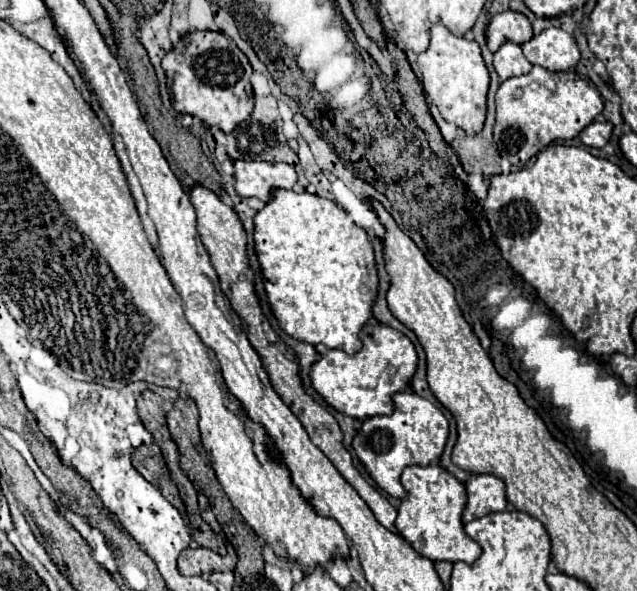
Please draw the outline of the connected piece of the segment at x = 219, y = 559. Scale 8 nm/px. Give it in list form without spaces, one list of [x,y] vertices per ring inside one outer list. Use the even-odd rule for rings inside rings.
[[[227,544],[226,555],[218,555],[204,547],[188,547],[178,557],[178,569],[182,575],[208,575],[214,571],[234,571],[236,567],[236,552]]]

